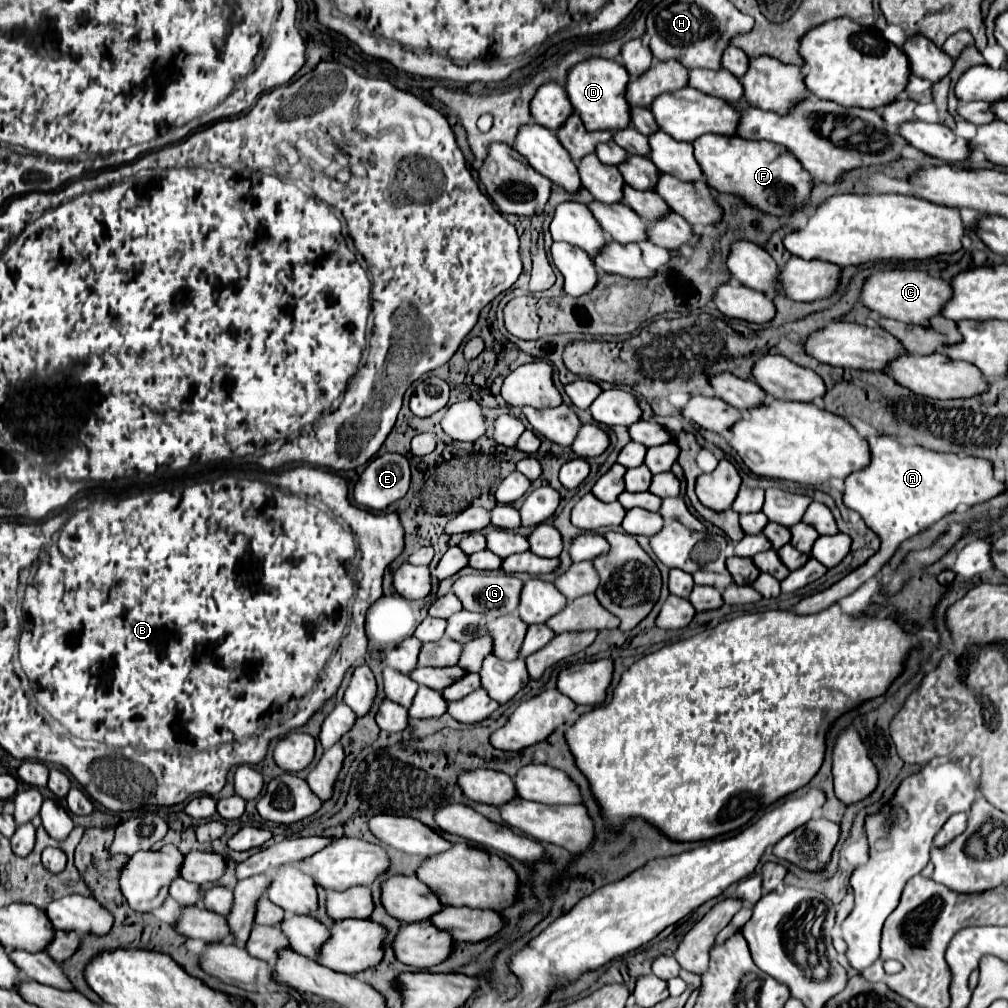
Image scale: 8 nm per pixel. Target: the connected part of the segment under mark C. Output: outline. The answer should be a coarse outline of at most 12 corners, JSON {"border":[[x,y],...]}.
{"border":[[878,270],[860,304],[926,324],[952,290],[922,270]]}

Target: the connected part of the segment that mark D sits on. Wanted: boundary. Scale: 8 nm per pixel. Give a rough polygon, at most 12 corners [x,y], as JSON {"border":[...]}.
{"border":[[586,58],[564,90],[586,130],[630,124],[630,76],[620,62]]}

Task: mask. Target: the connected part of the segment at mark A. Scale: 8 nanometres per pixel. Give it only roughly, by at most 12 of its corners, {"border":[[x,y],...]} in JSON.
{"border":[[870,436],[844,504],[882,546],[830,588],[816,614],[876,576],[906,538],[1004,490],[984,458]]}

